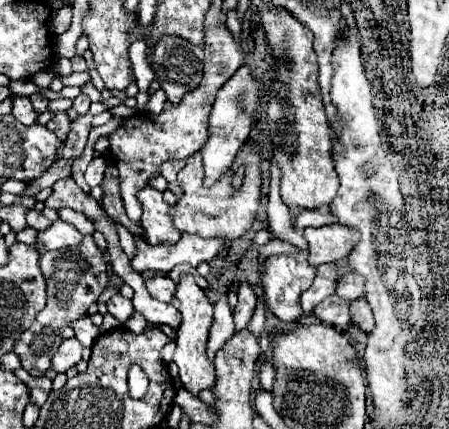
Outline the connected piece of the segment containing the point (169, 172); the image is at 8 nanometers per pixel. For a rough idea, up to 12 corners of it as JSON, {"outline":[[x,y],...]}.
{"outline":[[185,159],[167,161],[161,175],[177,199],[183,197],[177,173],[185,167]]}

